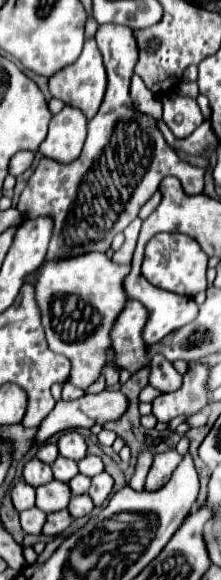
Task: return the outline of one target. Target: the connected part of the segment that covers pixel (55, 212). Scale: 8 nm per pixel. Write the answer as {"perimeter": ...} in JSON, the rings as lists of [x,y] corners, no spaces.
{"perimeter":[[[105,24],[105,26],[99,26],[95,42],[99,46],[99,52],[103,56],[103,64],[107,70],[107,90],[105,90],[105,98],[97,116],[87,122],[87,140],[85,140],[83,152],[79,160],[75,160],[75,164],[59,164],[55,160],[41,158],[25,190],[21,192],[21,198],[17,204],[17,210],[31,220],[39,216],[49,216],[53,220],[53,236],[49,242],[45,262],[81,256],[81,254],[87,254],[87,250],[107,252],[113,236],[123,232],[137,218],[141,206],[157,192],[157,186],[165,176],[177,176],[187,194],[203,192],[203,170],[181,160],[177,152],[165,142],[159,128],[155,128],[155,118],[139,112],[131,102],[129,82],[134,74],[135,60],[137,60],[137,44],[135,44],[133,32],[123,26]]]}

